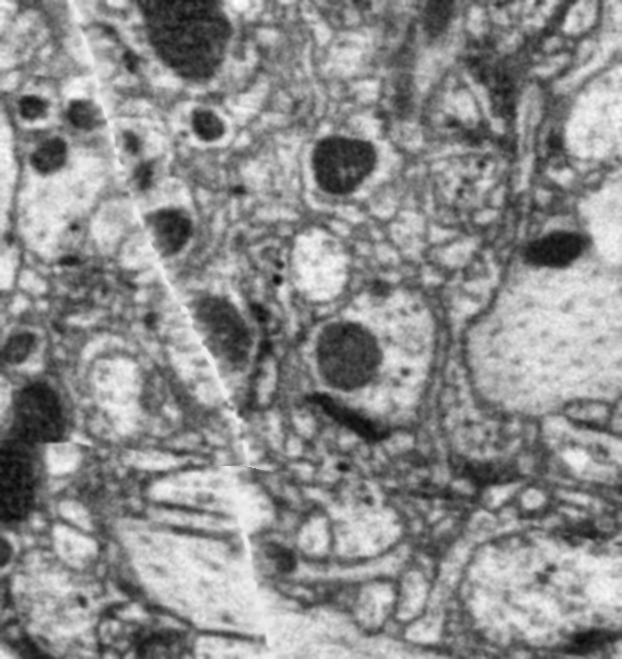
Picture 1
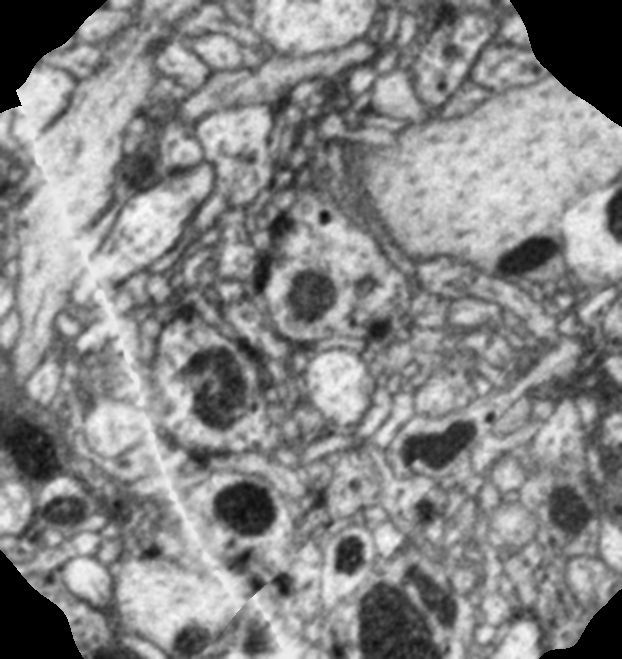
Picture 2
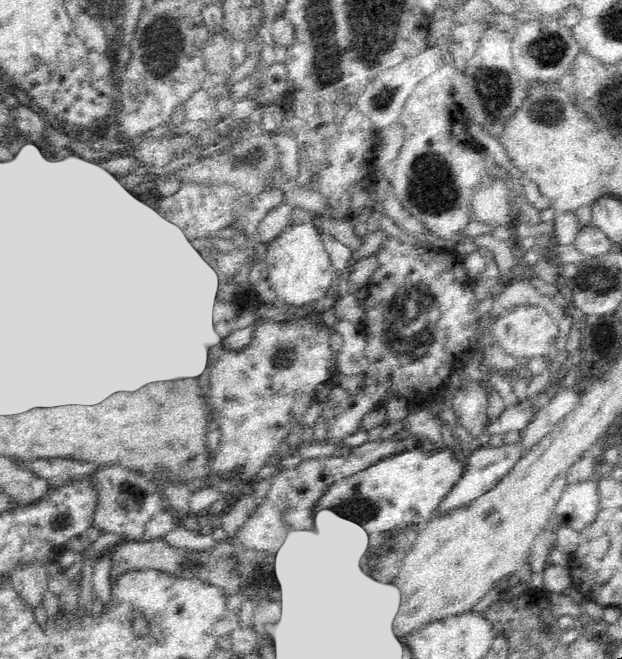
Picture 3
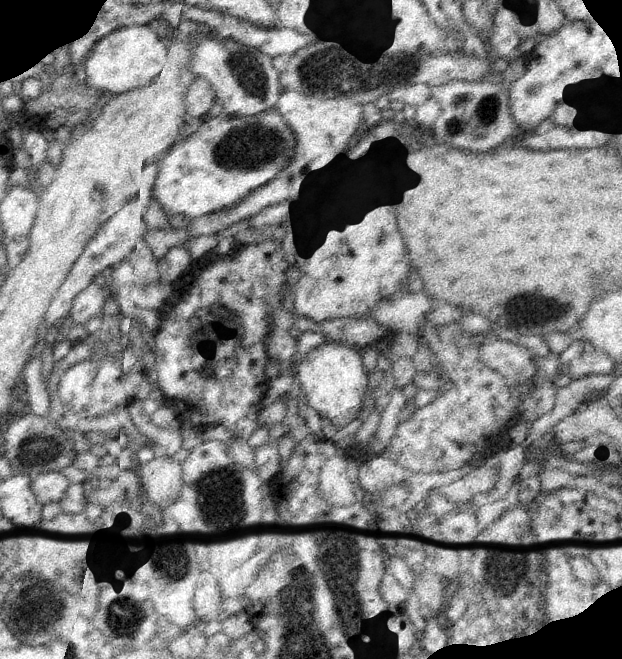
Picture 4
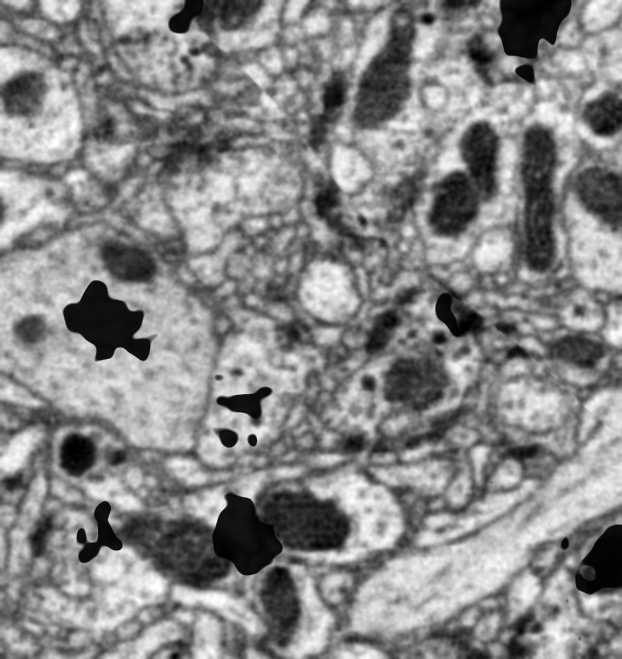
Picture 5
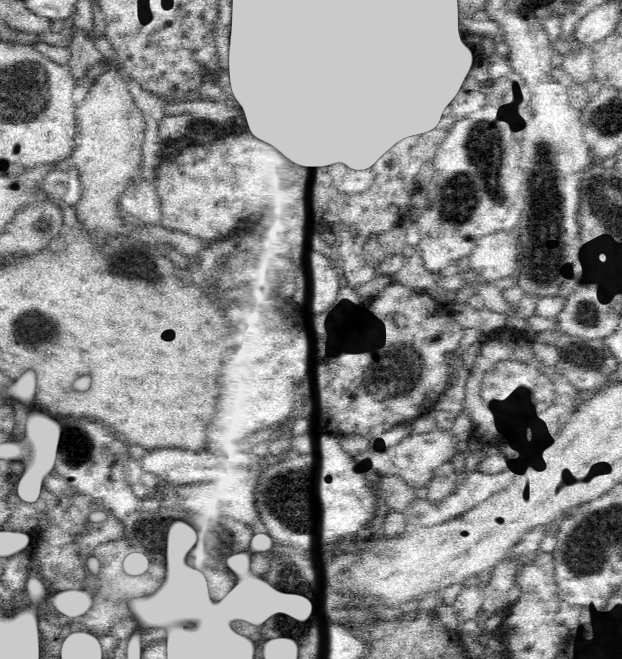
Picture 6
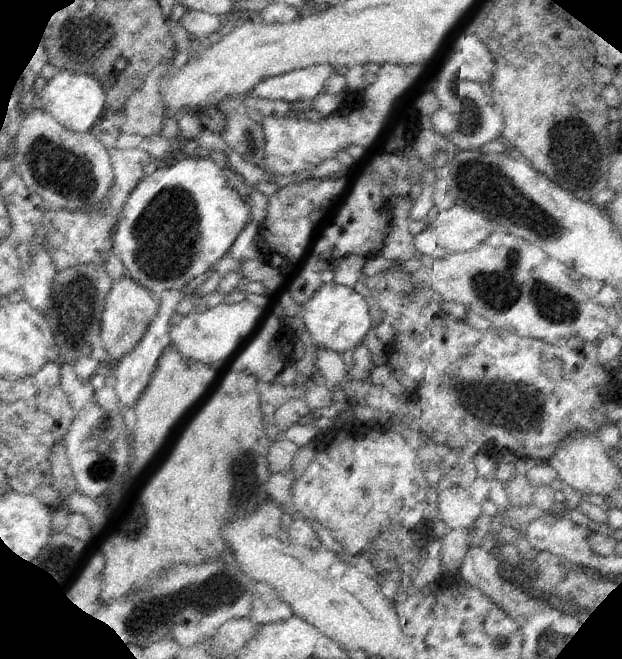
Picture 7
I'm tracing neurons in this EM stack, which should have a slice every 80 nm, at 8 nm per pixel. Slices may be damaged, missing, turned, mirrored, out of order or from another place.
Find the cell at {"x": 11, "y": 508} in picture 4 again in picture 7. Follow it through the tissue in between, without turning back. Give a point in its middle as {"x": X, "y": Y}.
{"x": 469, "y": 59}

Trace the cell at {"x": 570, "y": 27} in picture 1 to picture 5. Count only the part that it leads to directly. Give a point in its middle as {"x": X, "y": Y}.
{"x": 60, "y": 0}

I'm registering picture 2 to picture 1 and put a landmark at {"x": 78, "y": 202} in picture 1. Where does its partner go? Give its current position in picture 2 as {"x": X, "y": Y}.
{"x": 195, "y": 589}

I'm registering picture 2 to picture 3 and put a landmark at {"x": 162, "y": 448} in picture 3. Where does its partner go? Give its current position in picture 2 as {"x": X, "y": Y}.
{"x": 385, "y": 157}

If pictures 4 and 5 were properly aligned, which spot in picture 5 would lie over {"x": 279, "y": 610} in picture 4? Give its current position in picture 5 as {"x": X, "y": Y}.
{"x": 463, "y": 55}

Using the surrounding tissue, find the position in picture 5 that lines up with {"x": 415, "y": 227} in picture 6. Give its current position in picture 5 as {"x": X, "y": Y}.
{"x": 414, "y": 223}

